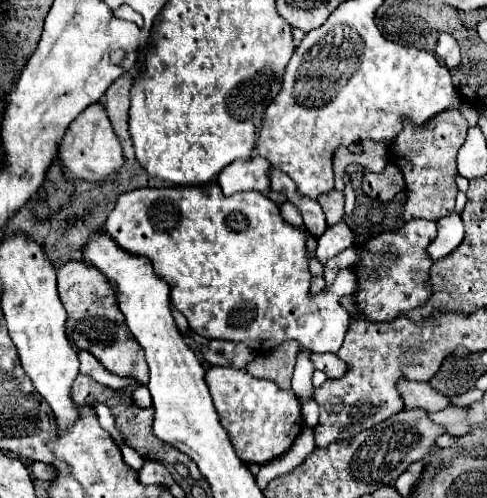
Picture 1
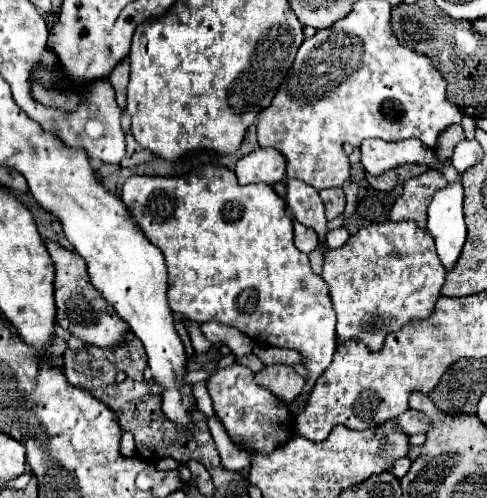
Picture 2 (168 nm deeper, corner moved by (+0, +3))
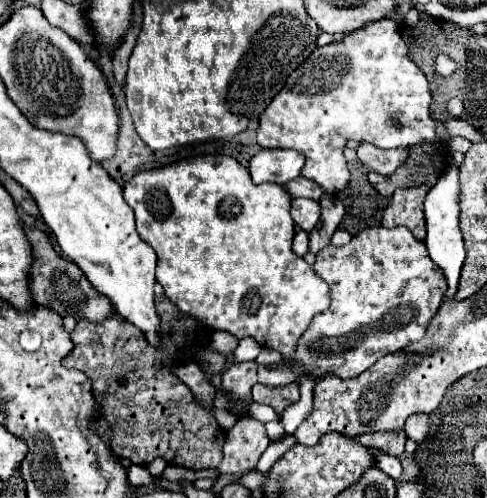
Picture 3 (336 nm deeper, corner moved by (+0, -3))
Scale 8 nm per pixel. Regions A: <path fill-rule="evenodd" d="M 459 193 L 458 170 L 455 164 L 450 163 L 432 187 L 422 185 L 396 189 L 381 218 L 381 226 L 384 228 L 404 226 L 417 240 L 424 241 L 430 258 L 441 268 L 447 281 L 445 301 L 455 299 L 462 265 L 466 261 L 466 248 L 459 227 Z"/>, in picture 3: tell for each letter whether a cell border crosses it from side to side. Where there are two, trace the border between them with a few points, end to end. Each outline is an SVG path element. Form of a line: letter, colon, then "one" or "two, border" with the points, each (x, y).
A: two, border (431, 187), (425, 194), (422, 202), (426, 230), (424, 240)

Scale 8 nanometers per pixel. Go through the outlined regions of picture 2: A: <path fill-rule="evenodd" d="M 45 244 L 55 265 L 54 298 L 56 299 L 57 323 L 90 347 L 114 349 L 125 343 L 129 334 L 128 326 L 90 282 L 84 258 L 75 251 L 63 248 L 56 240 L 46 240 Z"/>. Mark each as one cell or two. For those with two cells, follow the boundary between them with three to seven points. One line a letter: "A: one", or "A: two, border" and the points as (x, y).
A: one

